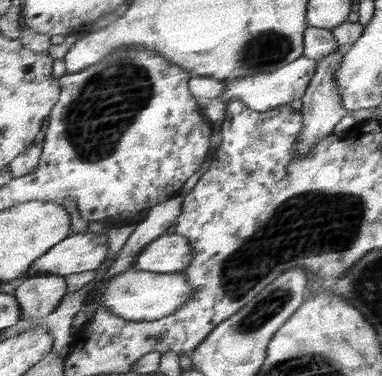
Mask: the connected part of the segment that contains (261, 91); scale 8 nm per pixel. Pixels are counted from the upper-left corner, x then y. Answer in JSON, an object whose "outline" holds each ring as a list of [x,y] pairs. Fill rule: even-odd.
{"outline":[[[304,56],[297,59],[297,62],[287,64],[273,73],[262,73],[261,75],[252,75],[251,77],[240,77],[235,81],[227,82],[228,88],[222,95],[227,103],[241,101],[251,106],[257,111],[267,111],[282,104],[290,104],[294,99],[301,99],[315,77],[319,69],[319,61]]]}

